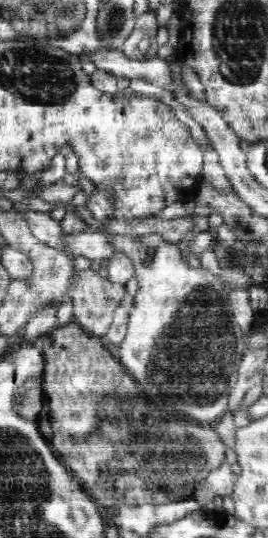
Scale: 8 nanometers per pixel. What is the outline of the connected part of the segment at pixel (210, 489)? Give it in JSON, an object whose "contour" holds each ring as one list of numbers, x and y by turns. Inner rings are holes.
{"contour":[[224,460,219,469,213,469,203,481,196,485,193,498,199,505,210,509,211,503,217,495,232,495,235,480,236,474,231,470,231,464]]}

